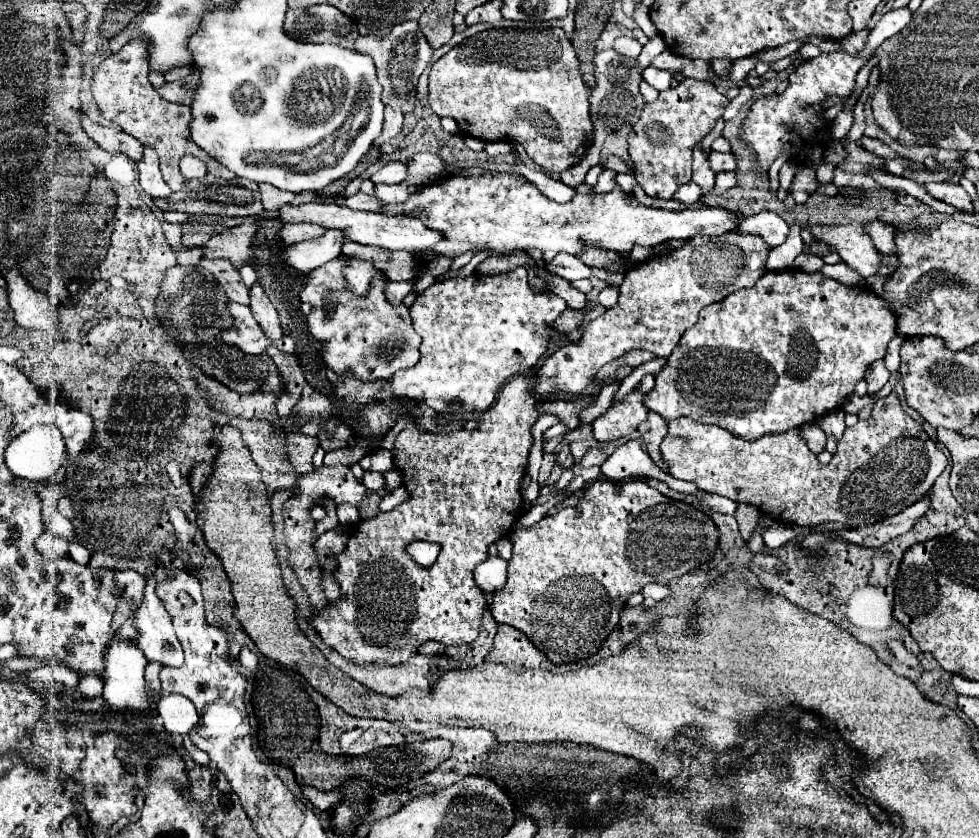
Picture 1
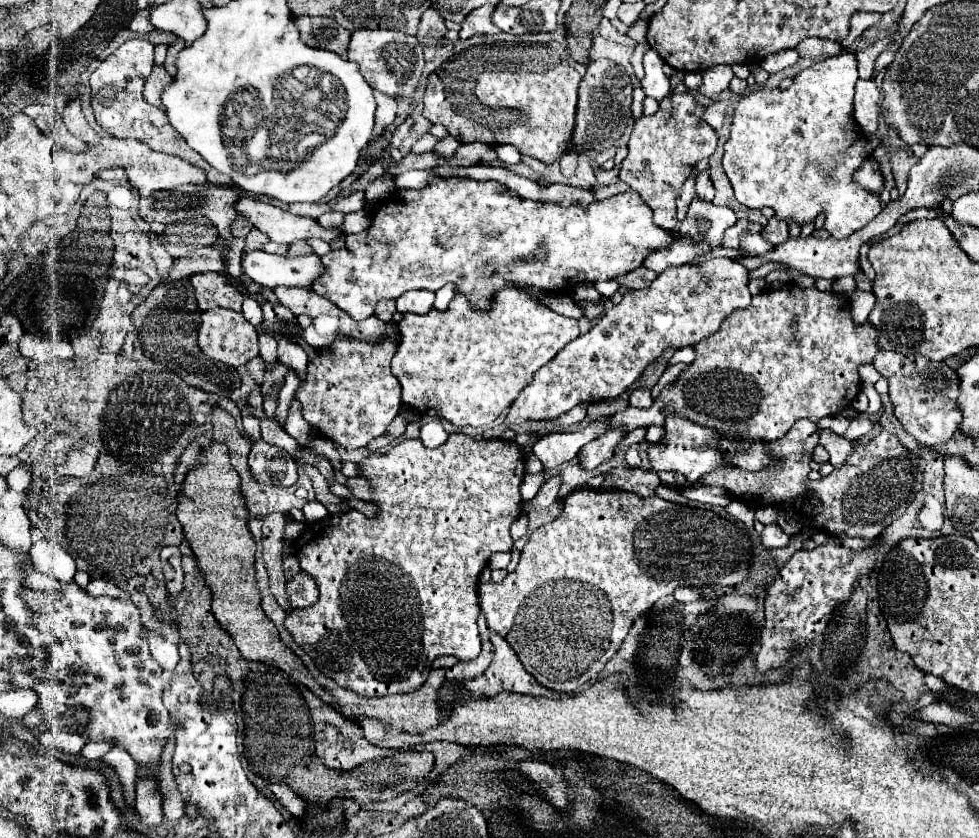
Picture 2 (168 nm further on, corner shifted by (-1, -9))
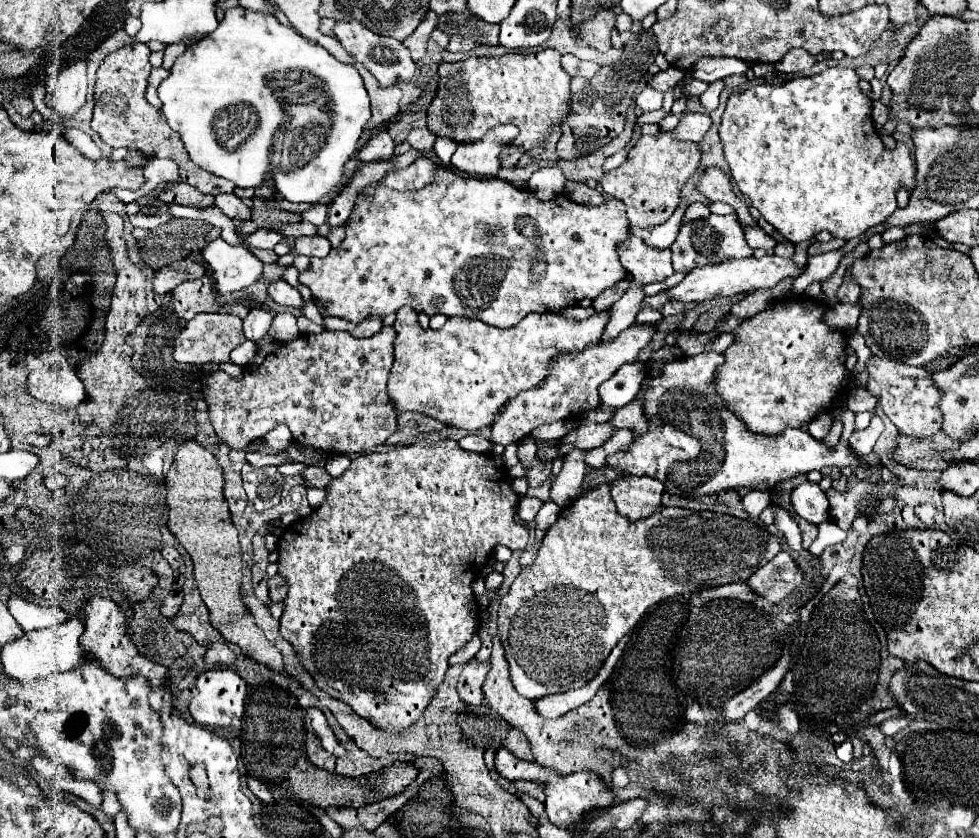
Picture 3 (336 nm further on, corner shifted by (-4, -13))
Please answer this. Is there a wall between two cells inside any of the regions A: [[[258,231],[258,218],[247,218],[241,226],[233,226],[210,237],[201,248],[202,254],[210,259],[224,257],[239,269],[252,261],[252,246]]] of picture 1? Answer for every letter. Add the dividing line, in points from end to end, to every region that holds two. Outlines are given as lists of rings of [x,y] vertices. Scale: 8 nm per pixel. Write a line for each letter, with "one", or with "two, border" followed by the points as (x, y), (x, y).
A: one

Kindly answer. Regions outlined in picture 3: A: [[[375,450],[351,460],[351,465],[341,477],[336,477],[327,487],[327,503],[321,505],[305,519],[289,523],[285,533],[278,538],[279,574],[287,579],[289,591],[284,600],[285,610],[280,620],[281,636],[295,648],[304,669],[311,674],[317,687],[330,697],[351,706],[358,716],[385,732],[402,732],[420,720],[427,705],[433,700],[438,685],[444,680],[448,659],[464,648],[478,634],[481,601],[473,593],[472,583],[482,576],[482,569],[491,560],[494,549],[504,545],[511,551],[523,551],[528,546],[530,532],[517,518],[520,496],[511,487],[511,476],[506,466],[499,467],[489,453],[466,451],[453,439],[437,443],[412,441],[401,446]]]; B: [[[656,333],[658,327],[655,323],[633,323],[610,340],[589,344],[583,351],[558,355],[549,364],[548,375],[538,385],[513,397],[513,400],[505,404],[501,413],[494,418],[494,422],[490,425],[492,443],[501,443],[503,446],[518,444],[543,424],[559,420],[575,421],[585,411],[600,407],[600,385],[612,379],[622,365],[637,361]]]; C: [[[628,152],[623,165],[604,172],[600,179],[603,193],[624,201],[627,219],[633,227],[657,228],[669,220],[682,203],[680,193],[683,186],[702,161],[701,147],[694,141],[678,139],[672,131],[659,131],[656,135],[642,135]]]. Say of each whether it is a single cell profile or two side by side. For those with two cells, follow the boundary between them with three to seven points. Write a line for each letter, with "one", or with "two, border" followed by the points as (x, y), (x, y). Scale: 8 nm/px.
A: one
B: one
C: one

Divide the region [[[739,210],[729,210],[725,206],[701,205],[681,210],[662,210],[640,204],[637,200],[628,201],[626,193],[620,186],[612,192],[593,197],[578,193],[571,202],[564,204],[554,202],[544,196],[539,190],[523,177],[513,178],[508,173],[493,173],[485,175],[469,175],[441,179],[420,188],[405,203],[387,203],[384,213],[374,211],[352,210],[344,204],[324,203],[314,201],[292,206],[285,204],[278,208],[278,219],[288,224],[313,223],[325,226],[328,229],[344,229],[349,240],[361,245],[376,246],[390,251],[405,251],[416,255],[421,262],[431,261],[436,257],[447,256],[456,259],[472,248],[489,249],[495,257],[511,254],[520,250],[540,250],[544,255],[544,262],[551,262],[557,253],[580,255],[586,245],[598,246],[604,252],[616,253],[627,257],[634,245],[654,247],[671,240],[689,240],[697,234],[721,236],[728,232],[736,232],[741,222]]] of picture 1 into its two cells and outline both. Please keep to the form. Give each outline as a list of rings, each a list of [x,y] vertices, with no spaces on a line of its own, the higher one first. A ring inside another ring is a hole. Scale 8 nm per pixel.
[[[508,173],[441,179],[420,188],[419,192],[412,195],[405,203],[387,203],[384,214],[388,216],[414,216],[421,219],[427,228],[437,230],[441,232],[442,236],[445,236],[445,240],[437,243],[436,247],[430,248],[420,255],[421,262],[431,261],[440,256],[456,259],[456,256],[460,256],[472,248],[489,249],[495,257],[536,248],[536,250],[543,252],[544,262],[551,262],[560,252],[578,256],[586,245],[598,246],[598,248],[603,248],[604,252],[627,257],[634,245],[654,247],[671,240],[689,240],[697,234],[721,236],[728,232],[736,232],[742,216],[739,214],[739,210],[729,210],[725,206],[699,204],[681,210],[652,208],[652,206],[640,204],[637,200],[628,201],[626,193],[621,190],[620,186],[616,186],[612,192],[596,197],[590,193],[578,193],[571,202],[561,204],[541,194],[536,186],[527,179],[523,177],[513,178]]]
[[[314,201],[299,206],[285,204],[278,208],[278,219],[288,224],[313,223],[328,229],[344,229],[352,242],[390,251],[405,251],[408,254],[416,255],[417,258],[430,248],[436,247],[437,243],[445,240],[445,236],[442,236],[441,232],[427,228],[421,219],[414,216],[388,216],[374,211],[352,210],[338,202],[323,204],[323,202]]]

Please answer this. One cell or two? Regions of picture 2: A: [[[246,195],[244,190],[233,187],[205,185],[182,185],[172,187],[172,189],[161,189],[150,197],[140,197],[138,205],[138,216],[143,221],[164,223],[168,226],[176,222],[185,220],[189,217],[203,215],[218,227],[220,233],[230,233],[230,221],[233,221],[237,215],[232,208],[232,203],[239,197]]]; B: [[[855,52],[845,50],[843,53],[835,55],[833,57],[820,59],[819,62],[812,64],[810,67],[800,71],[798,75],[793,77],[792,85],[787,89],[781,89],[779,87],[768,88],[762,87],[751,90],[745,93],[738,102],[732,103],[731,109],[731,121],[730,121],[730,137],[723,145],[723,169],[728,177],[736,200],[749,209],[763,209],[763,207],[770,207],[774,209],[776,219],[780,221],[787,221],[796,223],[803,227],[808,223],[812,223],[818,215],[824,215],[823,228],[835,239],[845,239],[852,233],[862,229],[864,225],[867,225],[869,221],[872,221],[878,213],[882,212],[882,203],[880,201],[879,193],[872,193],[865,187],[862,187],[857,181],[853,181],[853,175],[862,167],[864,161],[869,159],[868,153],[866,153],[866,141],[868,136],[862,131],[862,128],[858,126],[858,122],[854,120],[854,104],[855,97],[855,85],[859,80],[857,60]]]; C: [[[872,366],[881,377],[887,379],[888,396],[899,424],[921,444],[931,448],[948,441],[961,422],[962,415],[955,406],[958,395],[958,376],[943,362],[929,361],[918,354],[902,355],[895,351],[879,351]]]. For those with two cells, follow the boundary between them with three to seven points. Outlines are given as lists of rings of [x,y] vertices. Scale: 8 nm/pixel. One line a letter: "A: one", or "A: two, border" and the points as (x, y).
A: one
B: one
C: one

